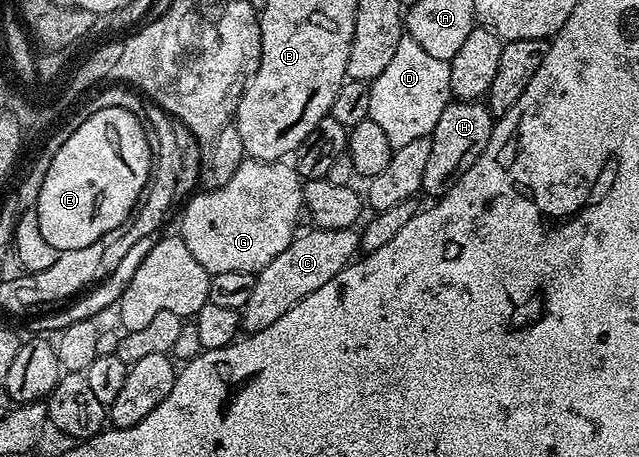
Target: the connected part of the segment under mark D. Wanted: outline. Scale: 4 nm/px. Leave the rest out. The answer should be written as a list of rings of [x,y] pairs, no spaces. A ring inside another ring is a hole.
[[[404,36],[401,43],[397,43],[397,51],[393,59],[385,66],[385,71],[377,75],[377,79],[370,82],[369,91],[369,119],[385,131],[385,139],[389,139],[392,150],[405,147],[405,143],[413,143],[413,139],[430,137],[433,127],[437,127],[437,119],[441,119],[441,111],[445,111],[447,104],[453,100],[451,84],[449,83],[449,71],[451,62],[433,59],[429,51],[425,51],[413,40]]]

